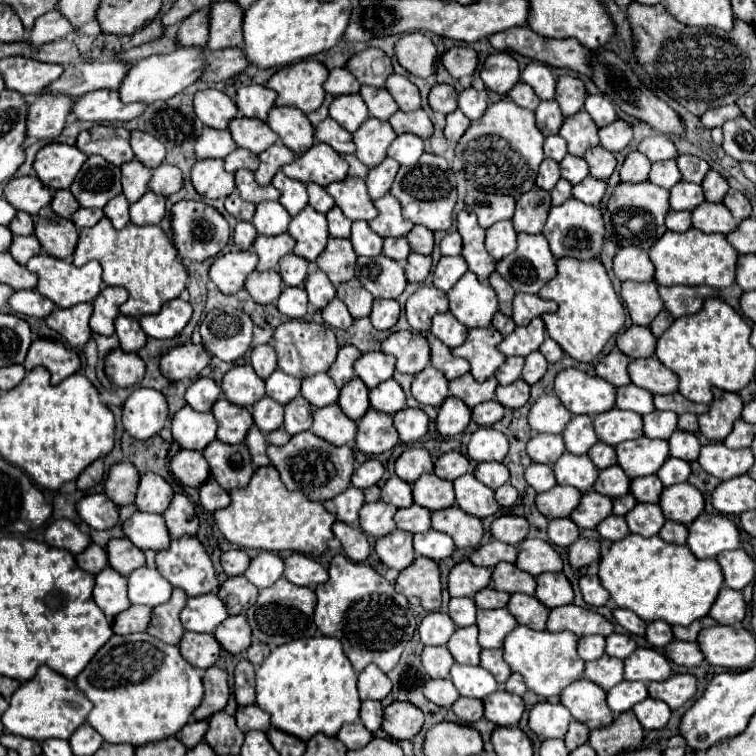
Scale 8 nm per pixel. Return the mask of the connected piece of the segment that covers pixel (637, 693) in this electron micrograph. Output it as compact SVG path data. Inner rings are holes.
M622 681L612 691L608 691L608 707L614 715L620 715L624 711L630 711L636 703L644 701L648 697L646 683L630 683Z

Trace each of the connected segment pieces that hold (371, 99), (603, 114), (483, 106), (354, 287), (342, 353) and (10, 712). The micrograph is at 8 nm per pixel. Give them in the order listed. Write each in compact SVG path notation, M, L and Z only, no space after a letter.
M362 87L360 95L364 99L364 103L370 109L370 115L380 119L380 121L388 121L390 115L394 115L398 111L396 101L392 99L392 95L388 93L388 89L376 89L376 87Z
M588 95L584 107L590 113L590 117L596 121L598 127L604 127L604 125L616 121L616 109L614 109L612 101L608 101L604 95Z
M468 87L460 93L460 99L458 99L458 105L460 105L460 111L468 117L468 119L480 119L484 115L484 111L488 109L490 105L490 99L488 99L488 91L486 89L476 89L476 87Z
M350 279L336 287L336 297L344 301L352 313L352 317L368 317L372 311L374 297L360 285L360 281Z
M346 345L338 351L338 359L332 365L332 369L328 371L328 375L334 379L336 387L342 387L344 383L348 383L350 379L354 379L354 361L360 359L360 349Z
M46 665L36 671L36 675L22 683L20 689L10 697L10 707L2 715L2 723L8 733L32 737L36 741L44 739L70 739L70 735L86 723L86 717L92 709L92 703L76 689L76 683L62 677L60 673L48 669Z

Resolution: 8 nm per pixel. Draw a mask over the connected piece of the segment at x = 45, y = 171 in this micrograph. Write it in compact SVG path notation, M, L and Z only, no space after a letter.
M50 143L38 151L34 159L34 171L46 187L54 191L68 189L86 159L88 155L74 145Z

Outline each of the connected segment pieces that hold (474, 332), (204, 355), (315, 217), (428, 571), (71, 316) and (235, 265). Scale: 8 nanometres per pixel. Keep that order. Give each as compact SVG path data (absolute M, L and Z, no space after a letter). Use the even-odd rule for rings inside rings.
M492 327L470 329L468 339L460 347L452 349L452 355L462 357L472 365L470 373L476 381L486 381L506 361L506 357L498 351L498 343L502 339L502 333Z
M186 343L180 347L170 349L162 361L160 371L170 381L182 381L182 379L198 379L202 369L210 363L210 355L204 345Z
M306 205L296 217L292 217L288 233L296 239L294 253L308 261L314 261L320 255L320 251L326 249L326 215L320 215L312 205Z
M416 557L410 567L400 571L394 587L396 593L406 595L410 605L420 605L426 611L436 611L442 603L440 569L428 557Z
M80 303L80 305L74 305L74 307L68 307L68 309L54 309L46 323L50 329L58 331L68 343L70 347L82 347L82 345L76 345L76 343L84 343L92 337L92 331L90 331L90 315L92 315L92 305L90 303Z
M230 251L220 255L210 267L210 279L224 295L234 295L244 289L246 277L256 269L258 257L252 251Z

